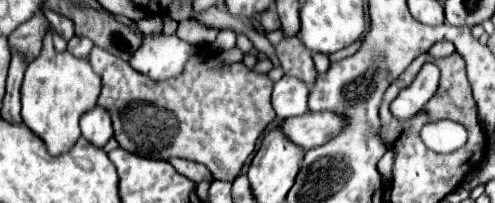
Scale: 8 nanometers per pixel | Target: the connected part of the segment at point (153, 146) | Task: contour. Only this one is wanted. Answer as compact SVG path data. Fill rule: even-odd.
M94 46L90 54L90 64L94 72L102 78L98 106L108 110L114 126L114 138L118 140L120 148L152 160L186 158L192 162L200 162L212 172L216 180L232 182L240 174L246 158L254 152L258 136L276 118L270 102L274 82L268 78L268 74L254 72L242 62L220 62L222 60L212 50L200 50L188 58L182 74L168 80L152 80L146 74L132 70L128 62L122 62L122 58L116 58L114 54L108 54L106 50Z

